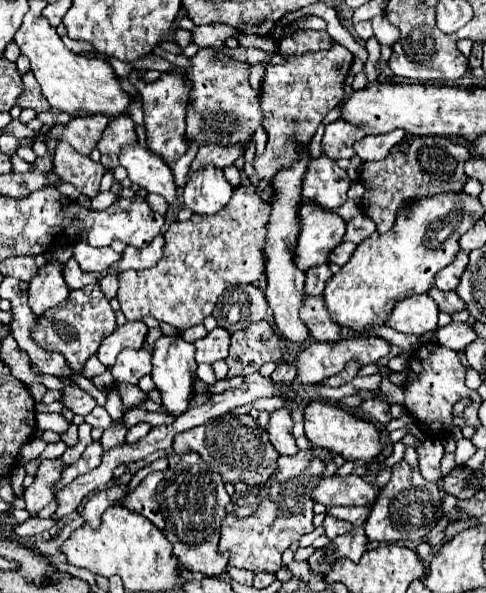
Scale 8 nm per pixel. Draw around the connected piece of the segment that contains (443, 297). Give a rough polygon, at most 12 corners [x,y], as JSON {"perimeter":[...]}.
{"perimeter":[[427,292],[439,310],[453,314],[465,310],[455,292]]}

